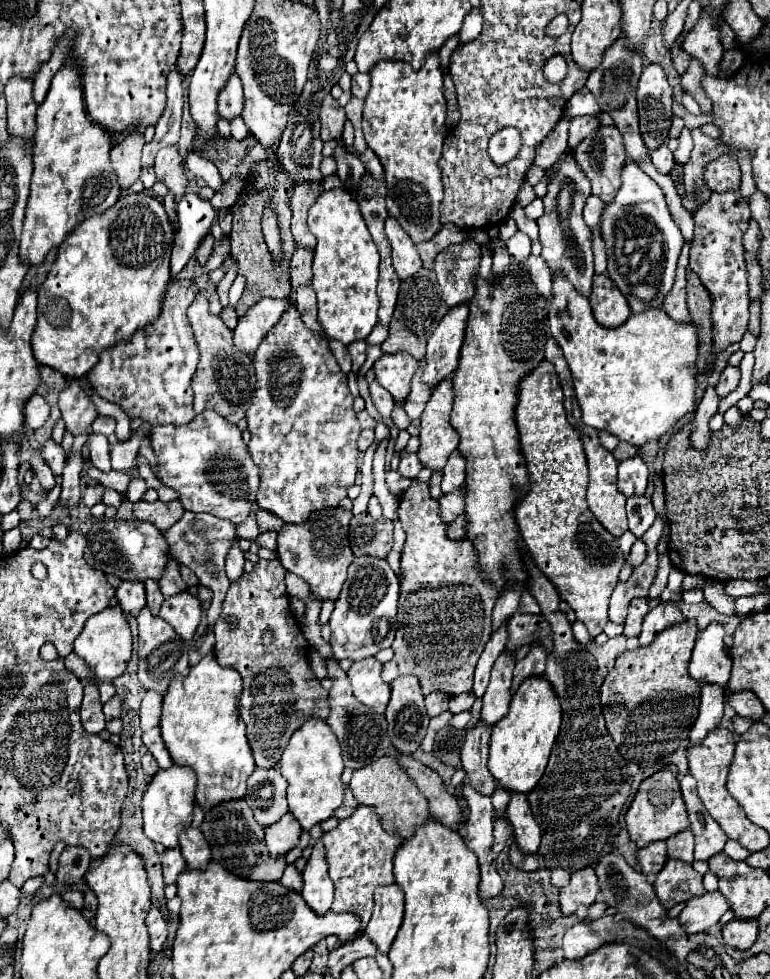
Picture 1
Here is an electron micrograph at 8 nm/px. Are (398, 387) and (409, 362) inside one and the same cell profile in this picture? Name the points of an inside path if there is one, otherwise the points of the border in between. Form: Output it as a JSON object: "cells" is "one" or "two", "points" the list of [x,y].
{"cells":"one","points":[[403,385]]}

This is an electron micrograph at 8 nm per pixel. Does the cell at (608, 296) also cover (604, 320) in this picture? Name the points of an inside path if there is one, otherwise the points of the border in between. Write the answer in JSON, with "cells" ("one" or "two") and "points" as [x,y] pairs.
{"cells":"one","points":[[604,307]]}

